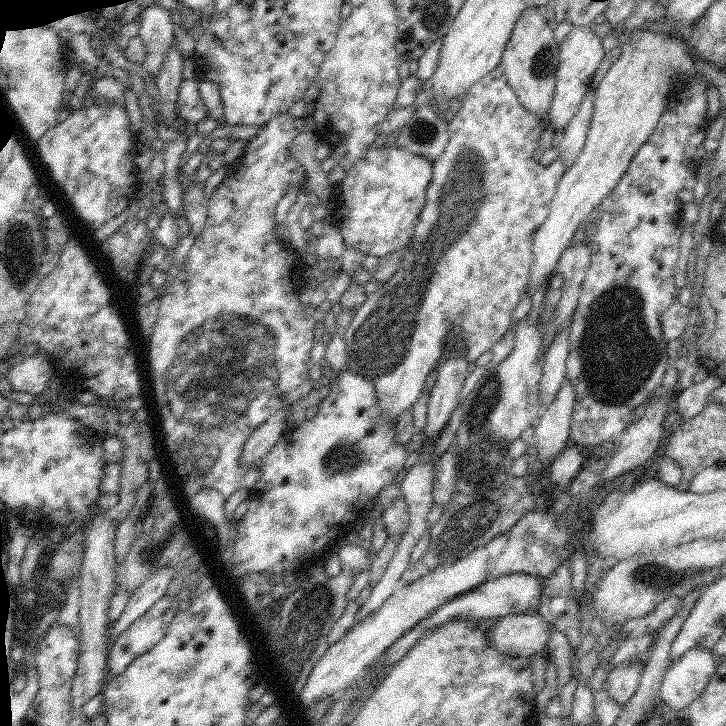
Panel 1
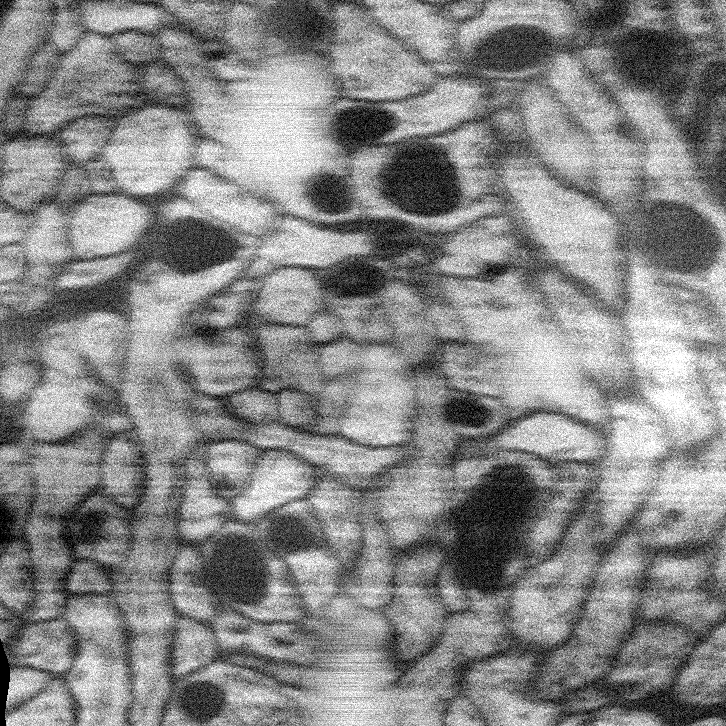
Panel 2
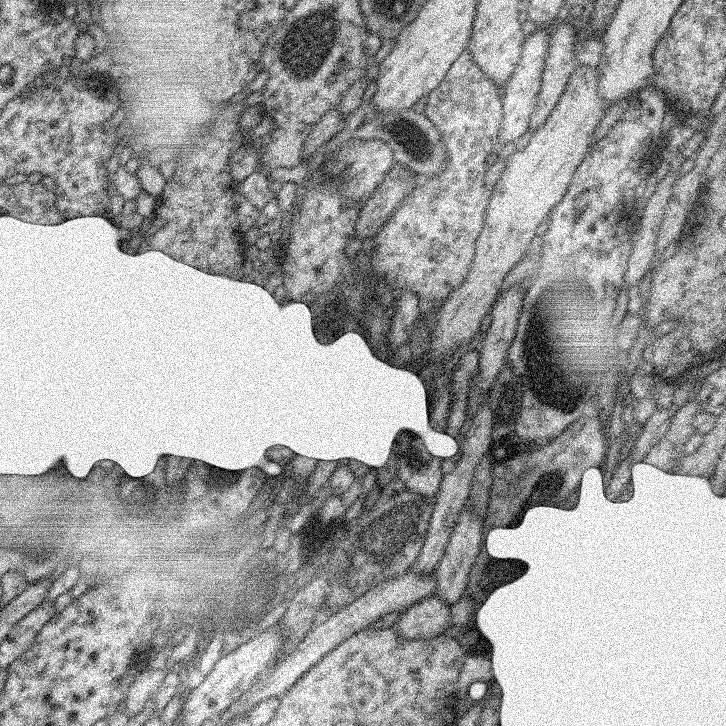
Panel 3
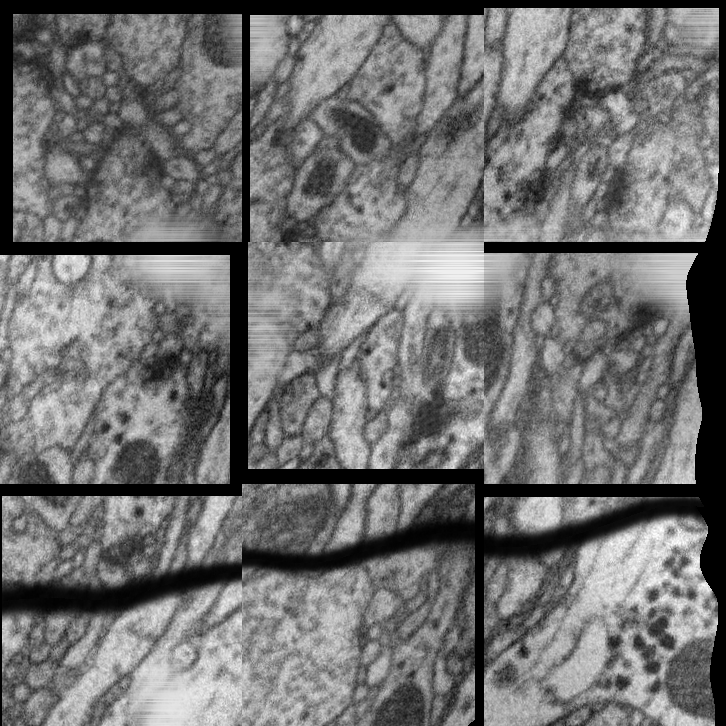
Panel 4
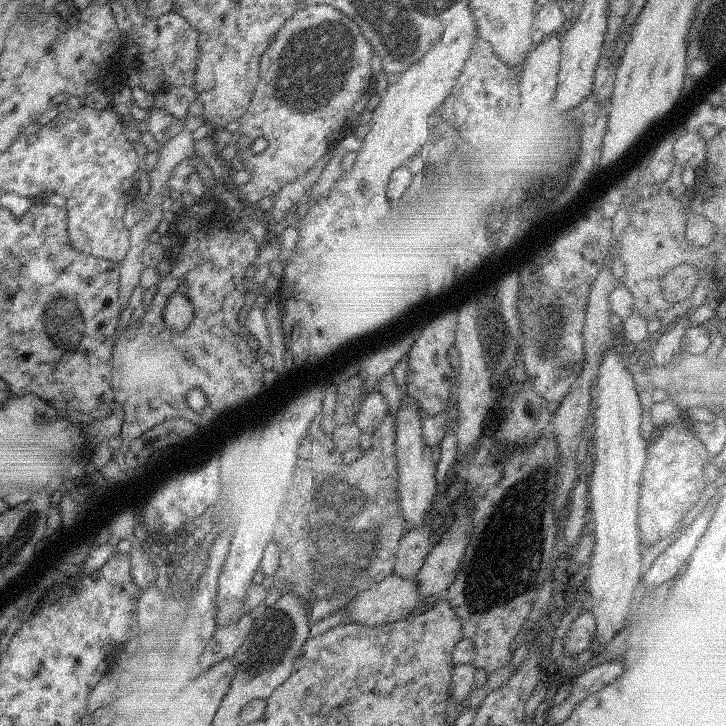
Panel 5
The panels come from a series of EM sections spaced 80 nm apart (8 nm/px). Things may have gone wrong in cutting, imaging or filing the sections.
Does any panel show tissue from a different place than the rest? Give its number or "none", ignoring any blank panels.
2

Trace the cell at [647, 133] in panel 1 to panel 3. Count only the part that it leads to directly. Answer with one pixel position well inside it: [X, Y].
[536, 180]

